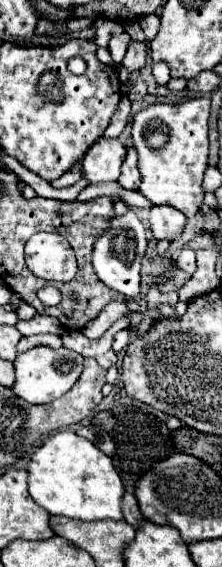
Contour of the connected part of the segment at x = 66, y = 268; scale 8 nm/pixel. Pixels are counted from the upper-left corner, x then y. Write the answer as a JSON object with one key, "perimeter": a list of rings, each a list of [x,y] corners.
{"perimeter":[[[37,233],[33,241],[27,241],[25,245],[25,259],[27,259],[27,267],[41,279],[49,279],[49,281],[71,281],[77,273],[77,259],[73,249],[69,249],[69,243],[59,237],[59,235],[51,235],[51,233]]]}

